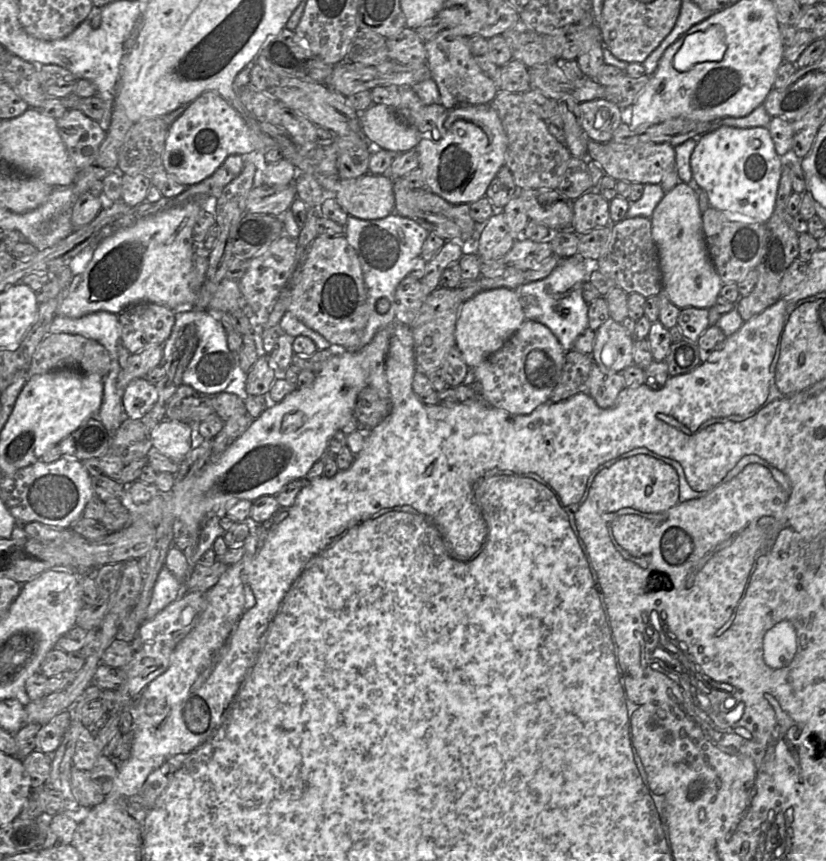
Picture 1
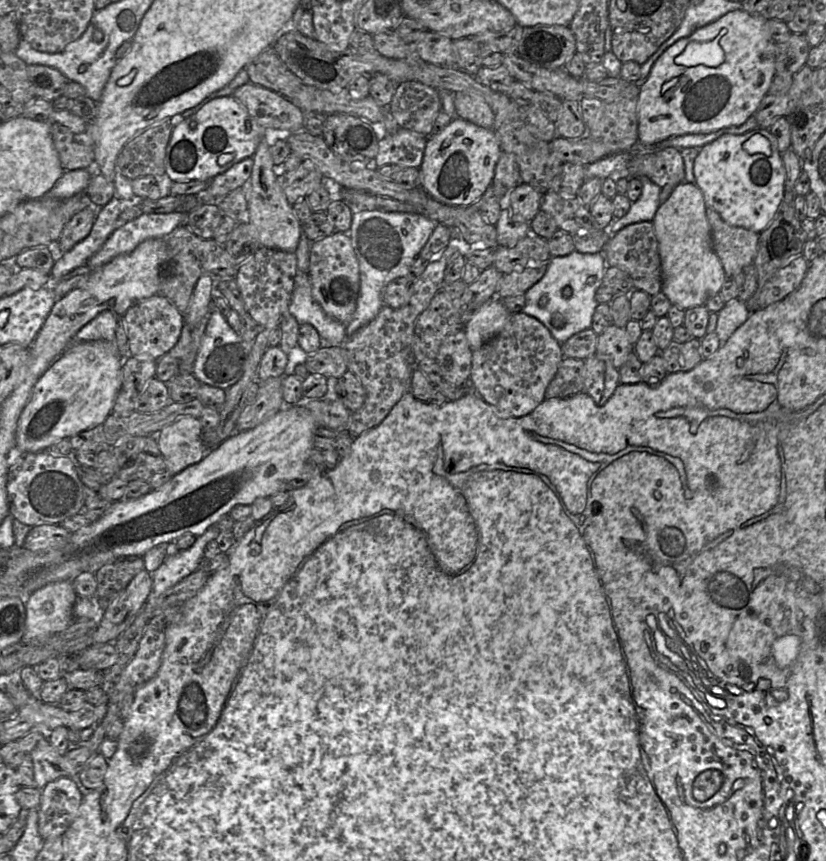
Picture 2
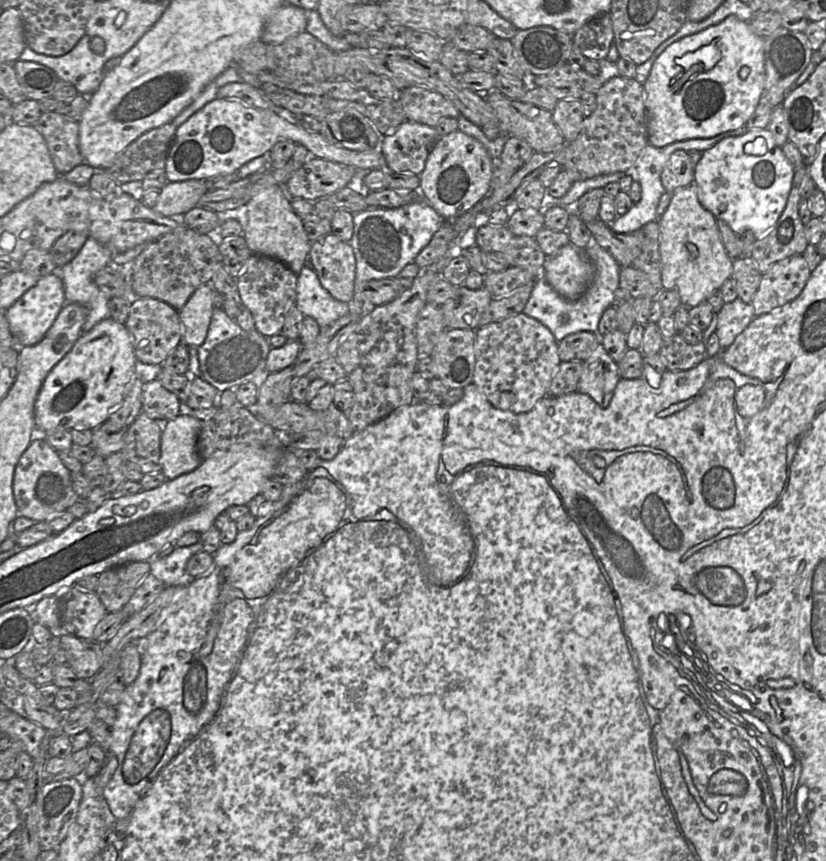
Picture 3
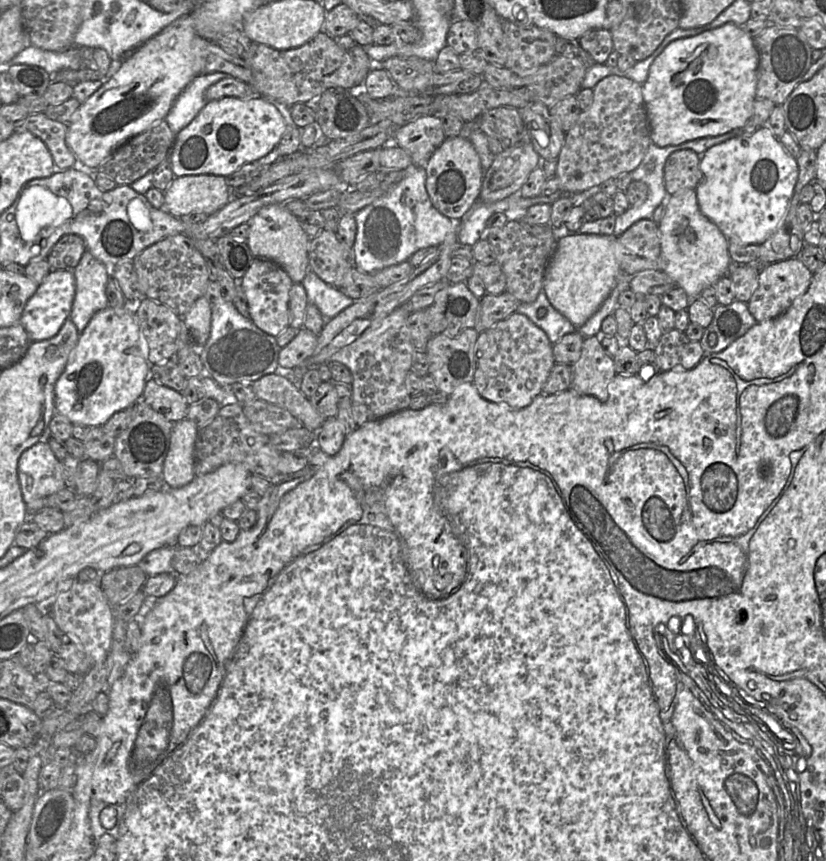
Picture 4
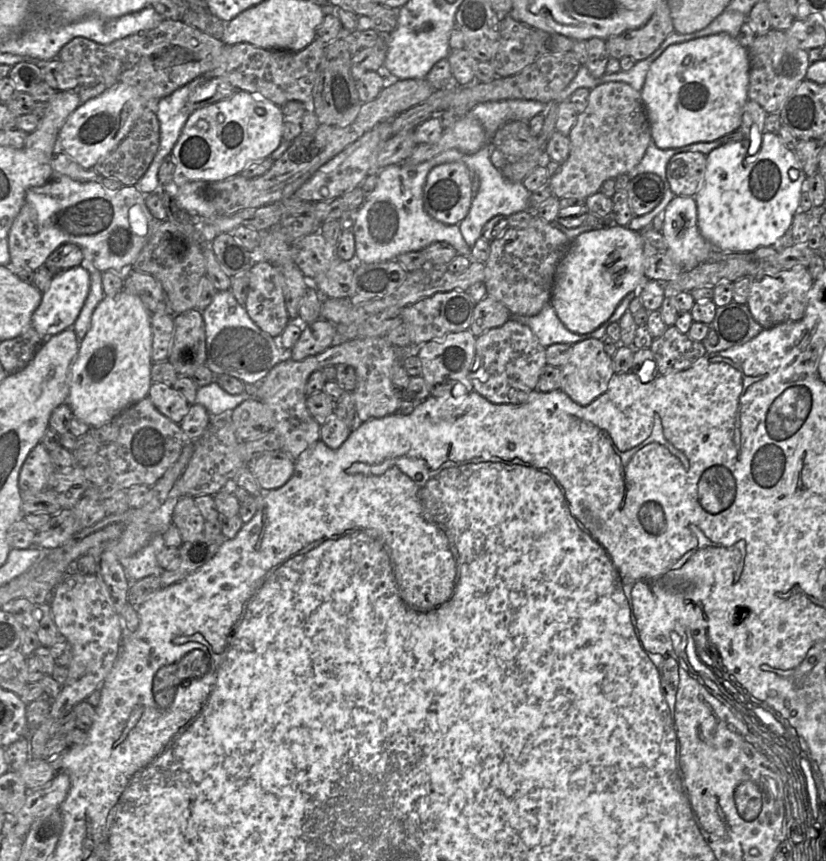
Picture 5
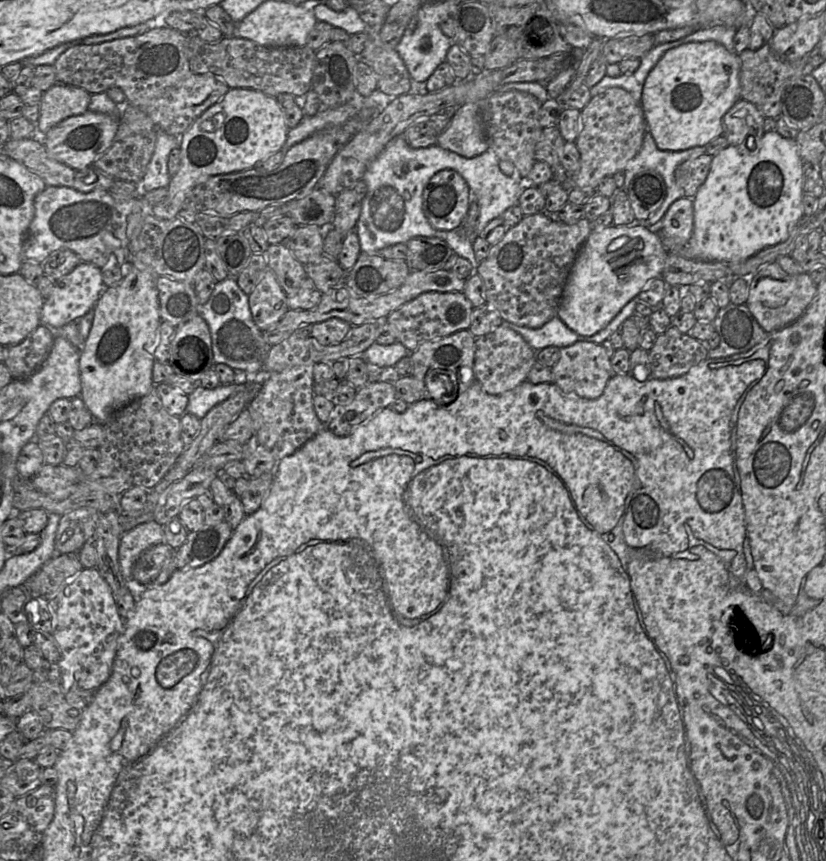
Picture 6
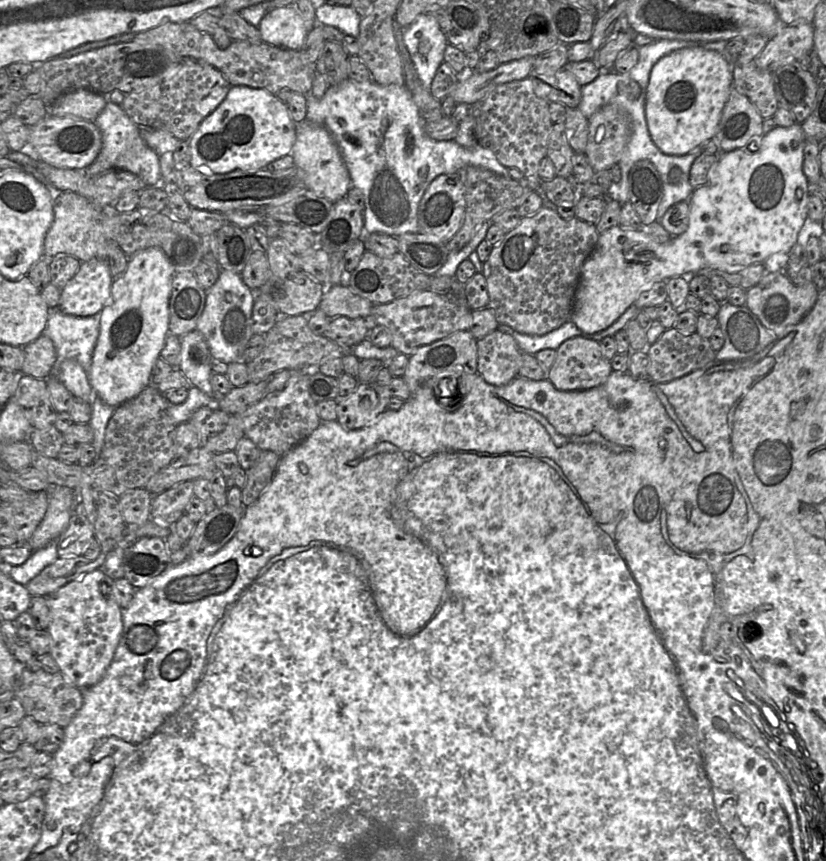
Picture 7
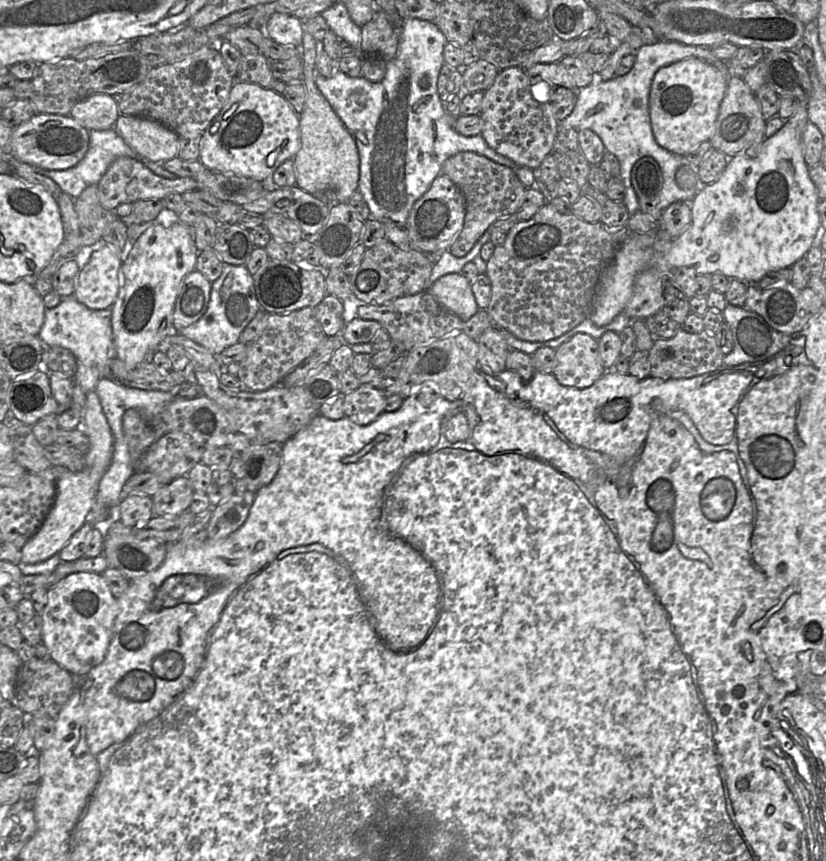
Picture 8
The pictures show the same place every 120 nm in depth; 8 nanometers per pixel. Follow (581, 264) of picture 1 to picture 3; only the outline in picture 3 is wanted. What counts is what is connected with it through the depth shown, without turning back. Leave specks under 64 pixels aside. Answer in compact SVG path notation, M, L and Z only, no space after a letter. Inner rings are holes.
M592 240L589 246L584 249L584 254L594 267L594 280L579 299L567 300L563 298L543 276L538 276L522 311L523 314L536 319L546 326L557 342L560 342L570 334L581 331L597 333L601 316L608 307L612 306L614 293L619 288L621 266L606 250Z

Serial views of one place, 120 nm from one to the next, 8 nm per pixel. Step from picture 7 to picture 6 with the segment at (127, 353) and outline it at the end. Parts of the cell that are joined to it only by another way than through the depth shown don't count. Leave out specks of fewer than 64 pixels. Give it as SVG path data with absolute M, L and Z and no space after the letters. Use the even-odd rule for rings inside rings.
M132 267L122 280L103 290L94 306L94 318L89 335L84 341L79 359L81 393L95 422L107 422L115 411L133 400L148 394L154 386L152 370L155 362L154 349L158 339L159 325L162 321L159 313L156 275L151 271Z

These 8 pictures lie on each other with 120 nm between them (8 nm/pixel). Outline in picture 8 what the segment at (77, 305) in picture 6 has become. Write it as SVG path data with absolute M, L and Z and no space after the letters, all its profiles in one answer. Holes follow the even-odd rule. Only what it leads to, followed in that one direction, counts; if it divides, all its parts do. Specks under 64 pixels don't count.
M106 244L92 253L76 278L74 297L90 309L108 309L120 289L122 259L118 249Z

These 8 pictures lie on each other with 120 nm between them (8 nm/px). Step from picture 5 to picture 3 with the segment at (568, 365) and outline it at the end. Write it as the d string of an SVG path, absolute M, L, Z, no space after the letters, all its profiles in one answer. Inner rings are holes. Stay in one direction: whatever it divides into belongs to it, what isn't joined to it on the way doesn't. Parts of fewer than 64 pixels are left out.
M598 344L582 362L577 391L590 397L600 407L607 407L620 379L617 363L602 344Z

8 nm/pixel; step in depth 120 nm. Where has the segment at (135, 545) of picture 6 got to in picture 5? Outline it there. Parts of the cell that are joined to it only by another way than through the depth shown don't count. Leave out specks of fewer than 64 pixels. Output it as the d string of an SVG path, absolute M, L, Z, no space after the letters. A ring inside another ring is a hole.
M156 534L150 542L136 554L119 559L130 581L138 581L151 575L159 574L161 568L157 555L166 547L163 534Z

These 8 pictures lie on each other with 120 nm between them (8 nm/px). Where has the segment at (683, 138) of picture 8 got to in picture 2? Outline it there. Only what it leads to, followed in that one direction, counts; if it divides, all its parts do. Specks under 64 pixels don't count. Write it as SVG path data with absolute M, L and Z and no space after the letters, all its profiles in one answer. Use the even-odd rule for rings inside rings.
M744 9L733 10L719 19L696 29L692 34L677 40L667 48L652 66L648 77L640 83L640 93L637 103L638 113L638 139L639 144L651 145L674 136L684 134L710 133L722 128L739 126L743 124L757 110L760 102L768 93L768 89L776 73L775 70L776 43L772 40L767 19L760 14L751 14Z

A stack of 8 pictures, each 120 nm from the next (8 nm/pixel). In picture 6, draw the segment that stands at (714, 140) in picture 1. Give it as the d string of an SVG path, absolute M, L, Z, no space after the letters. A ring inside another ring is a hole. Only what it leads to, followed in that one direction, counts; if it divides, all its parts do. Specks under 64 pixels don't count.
M775 130L764 132L761 137L759 150L749 150L746 139L740 145L728 145L712 157L711 166L705 182L700 186L696 195L692 198L694 208L694 224L692 235L688 241L693 249L693 259L718 261L721 263L741 262L759 251L786 241L796 222L805 215L803 212L803 161L799 155L798 145L795 139L782 137Z

